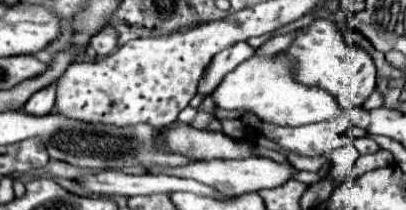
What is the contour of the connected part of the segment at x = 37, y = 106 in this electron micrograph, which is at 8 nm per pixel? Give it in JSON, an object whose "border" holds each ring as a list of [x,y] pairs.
{"border":[[[49,85],[47,89],[41,89],[31,97],[25,103],[23,111],[27,111],[29,115],[49,115],[53,109],[53,101],[55,101],[55,85]]]}

